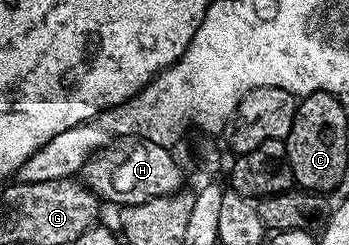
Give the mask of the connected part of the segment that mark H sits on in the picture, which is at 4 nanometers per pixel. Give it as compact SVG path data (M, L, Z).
M120 137L102 150L95 151L84 162L79 178L105 204L129 207L135 203L145 203L154 197L174 195L185 186L180 163L172 153L169 148L143 137Z

